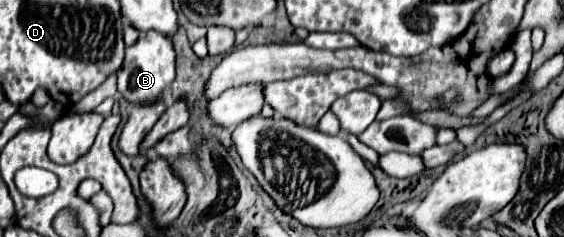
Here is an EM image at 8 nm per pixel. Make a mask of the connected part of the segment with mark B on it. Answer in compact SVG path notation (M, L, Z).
M146 32L134 46L126 48L126 60L118 70L118 92L130 104L156 104L158 100L162 100L166 88L174 82L174 76L172 40L158 32Z

